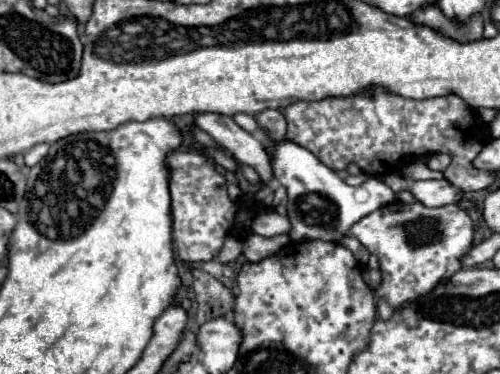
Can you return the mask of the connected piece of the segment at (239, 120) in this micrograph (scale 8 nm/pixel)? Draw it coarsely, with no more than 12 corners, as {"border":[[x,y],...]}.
{"border":[[236,114],[234,122],[250,134],[258,130],[254,116]]}

